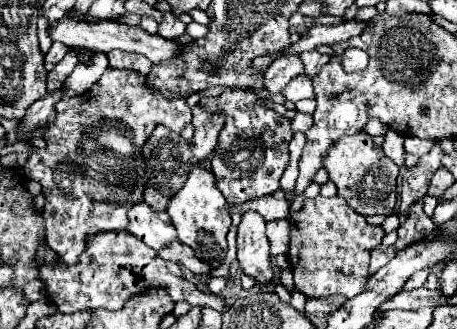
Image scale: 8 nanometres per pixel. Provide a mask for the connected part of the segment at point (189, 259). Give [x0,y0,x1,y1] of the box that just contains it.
[159,241,213,279]

